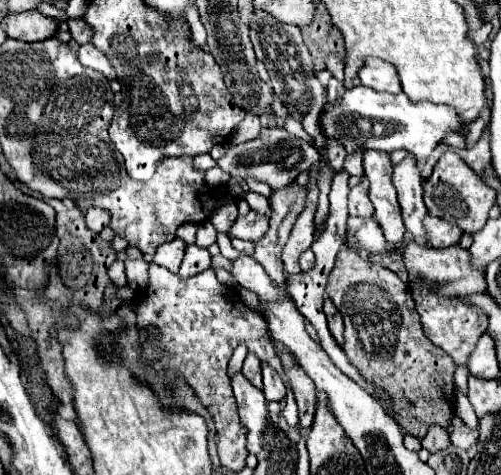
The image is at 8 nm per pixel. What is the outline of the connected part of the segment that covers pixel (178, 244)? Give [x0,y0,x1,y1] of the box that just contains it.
[153,238,185,272]

